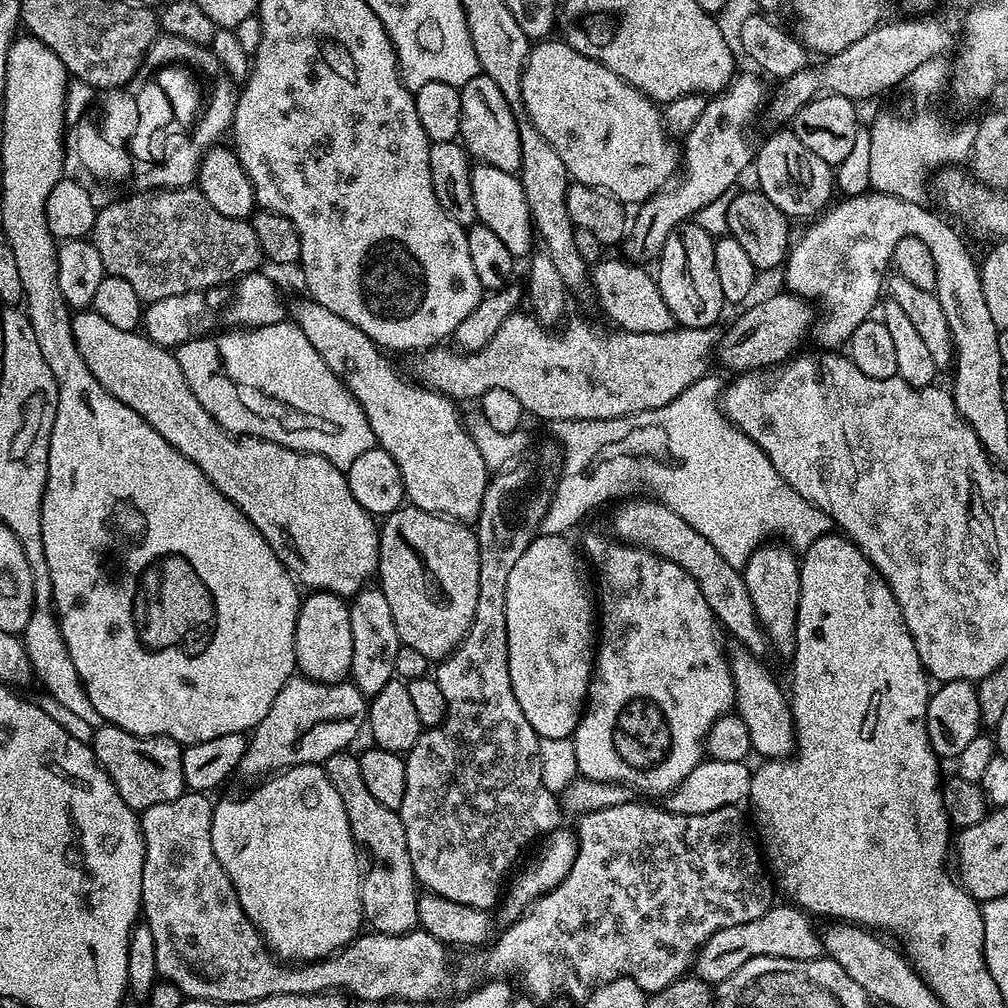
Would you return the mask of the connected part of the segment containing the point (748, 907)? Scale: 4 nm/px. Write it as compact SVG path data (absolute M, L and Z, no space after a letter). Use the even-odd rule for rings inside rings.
M629 802L583 813L579 817L580 825L574 828L576 857L574 858L574 864L570 866L570 872L566 874L566 878L562 878L562 882L557 888L551 888L544 896L537 898L532 907L520 919L511 921L510 926L505 927L508 929L501 934L500 941L498 941L498 936L495 943L487 950L484 950L489 950L489 952L484 952L478 955L476 960L461 966L456 974L458 993L467 993L473 985L483 981L485 978L511 977L511 972L517 972L520 975L520 980L524 983L525 990L528 991L525 993L537 1002L543 1002L543 1000L551 1002L561 994L567 997L569 1001L583 1002L587 1000L593 988L603 984L605 980L616 980L619 976L626 976L632 979L639 986L641 992L645 994L660 992L666 986L670 986L676 980L681 979L693 967L696 953L700 951L700 947L717 930L726 930L730 926L742 926L746 922L754 922L758 918L762 918L762 914L766 914L769 908L773 907L773 881L766 871L766 864L762 859L761 849L758 847L753 833L751 836L748 833L747 826L744 825L744 816L739 812L740 810L739 807L733 806L731 808L710 810L706 814L690 814L687 816L686 814L669 812L667 807L664 806L651 808L648 804Z

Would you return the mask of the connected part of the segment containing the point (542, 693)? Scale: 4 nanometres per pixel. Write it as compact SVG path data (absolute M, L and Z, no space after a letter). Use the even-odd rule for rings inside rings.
M537 535L535 540L526 546L522 558L514 562L514 570L510 570L510 582L506 582L506 634L508 635L508 665L510 666L510 682L514 686L514 698L518 698L518 706L522 706L522 714L526 714L526 722L534 726L537 736L541 740L567 740L575 733L577 724L586 707L588 699L588 685L592 683L594 671L594 649L598 644L598 612L594 607L594 592L588 589L590 576L584 573L580 565L582 556L579 551L572 549L572 544L564 536Z

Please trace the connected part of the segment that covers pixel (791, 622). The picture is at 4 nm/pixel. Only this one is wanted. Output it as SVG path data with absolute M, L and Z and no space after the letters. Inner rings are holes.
M765 542L756 549L743 569L746 590L754 602L754 614L766 634L769 645L791 657L796 651L796 623L798 622L798 598L800 597L800 566L798 556L784 542Z

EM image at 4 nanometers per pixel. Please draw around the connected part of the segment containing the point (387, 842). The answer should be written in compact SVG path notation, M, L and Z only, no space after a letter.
M352 750L335 752L322 765L326 778L338 790L346 818L352 827L352 837L357 849L362 853L363 868L360 878L360 897L365 921L371 931L387 936L401 936L413 931L418 924L418 881L412 863L410 850L406 846L406 830L402 830L399 811L382 806L377 802L362 778L359 755Z

